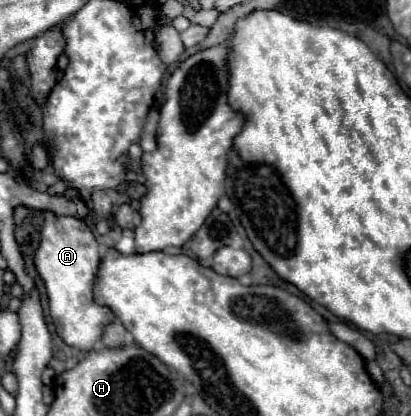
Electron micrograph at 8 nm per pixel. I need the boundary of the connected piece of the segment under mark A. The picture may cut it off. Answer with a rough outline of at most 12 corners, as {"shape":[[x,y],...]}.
{"shape":[[43,216],[35,268],[65,344],[93,350],[111,308],[93,296],[97,240]]}

